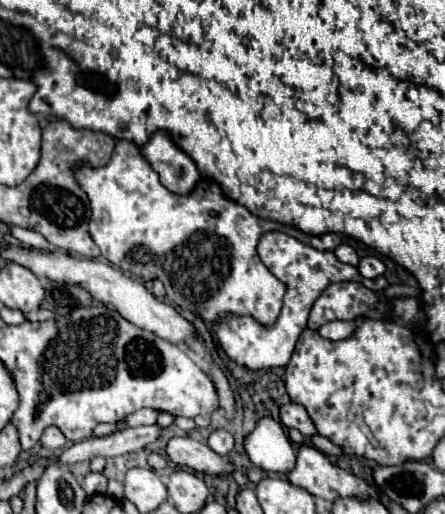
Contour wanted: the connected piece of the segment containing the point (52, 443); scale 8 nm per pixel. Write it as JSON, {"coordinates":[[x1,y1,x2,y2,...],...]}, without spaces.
{"coordinates":[[48,427,44,433,42,433,42,439,40,443,46,447,46,449,60,449,66,445,66,437,62,435,62,431,58,427]]}

